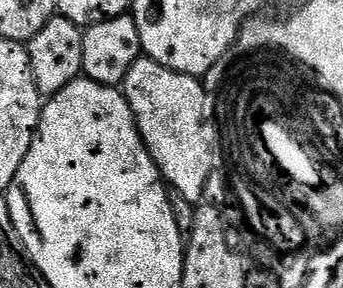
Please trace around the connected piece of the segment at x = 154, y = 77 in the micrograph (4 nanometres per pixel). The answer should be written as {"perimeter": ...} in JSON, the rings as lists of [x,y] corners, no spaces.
{"perimeter":[[[141,56],[133,64],[133,68],[129,68],[121,87],[135,117],[135,127],[139,129],[139,135],[143,137],[143,143],[147,145],[151,159],[159,169],[159,175],[171,190],[181,192],[185,200],[197,197],[207,175],[207,166],[212,166],[207,154],[205,122],[199,122],[199,110],[203,110],[203,98],[208,91],[199,82],[202,81],[196,75],[170,70],[157,64],[152,58]]]}

